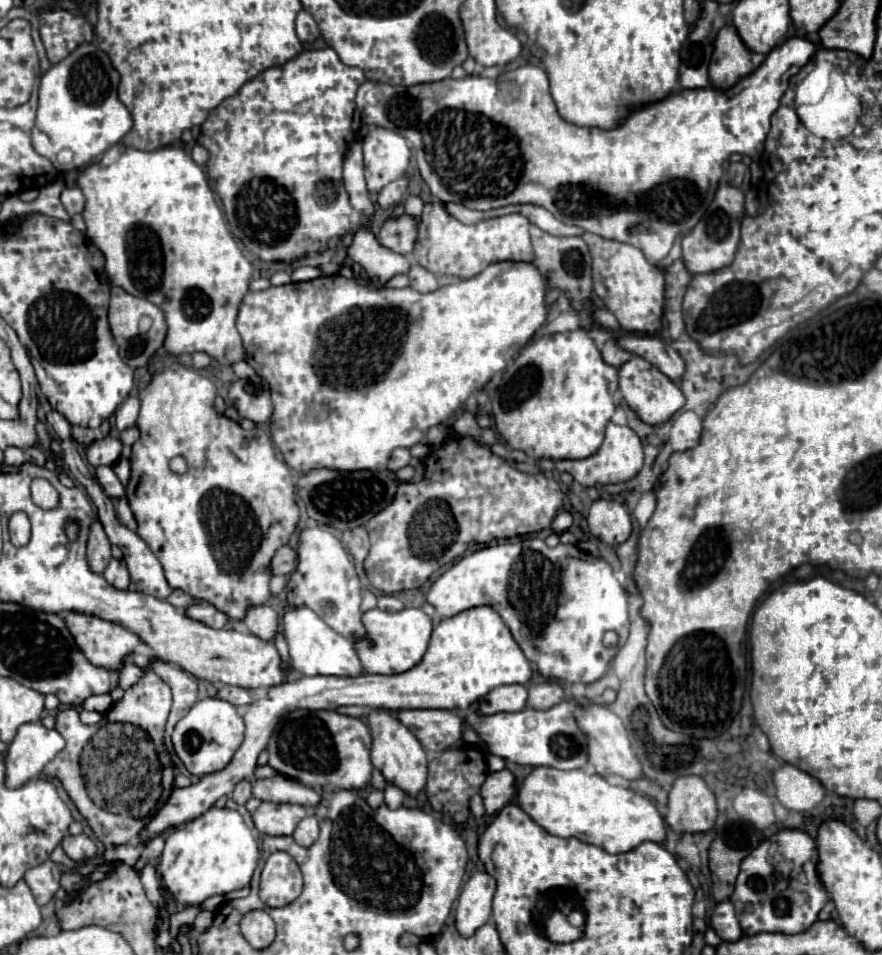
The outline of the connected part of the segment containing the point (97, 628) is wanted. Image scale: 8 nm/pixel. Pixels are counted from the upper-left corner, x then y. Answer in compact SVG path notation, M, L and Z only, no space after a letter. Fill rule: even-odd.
M71 611L65 617L65 625L73 633L73 639L85 657L93 661L93 665L101 665L105 669L121 669L125 657L141 641L125 627L95 615Z

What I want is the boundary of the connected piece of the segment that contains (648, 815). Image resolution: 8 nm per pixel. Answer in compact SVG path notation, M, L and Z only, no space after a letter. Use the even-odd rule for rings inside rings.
M533 767L517 789L515 805L551 835L575 837L609 853L625 853L641 841L663 843L665 839L663 817L647 797L611 785L601 775L589 775L585 769L559 771L553 767Z

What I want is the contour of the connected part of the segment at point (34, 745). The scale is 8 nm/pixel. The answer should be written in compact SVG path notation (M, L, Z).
M41 721L21 725L5 757L9 785L17 787L33 777L39 777L43 767L63 747L65 747L63 735L55 729L43 727Z

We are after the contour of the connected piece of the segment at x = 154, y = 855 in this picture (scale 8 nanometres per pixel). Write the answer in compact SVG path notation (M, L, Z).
M155 837L155 839L151 839L151 841L147 843L147 847L145 847L145 851L143 851L141 859L139 859L139 863L135 865L135 869L139 871L143 865L157 861L159 855L161 855L161 851L163 851L163 845L165 845L165 839L163 839L163 837Z

